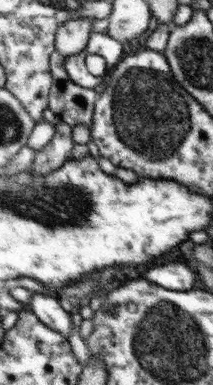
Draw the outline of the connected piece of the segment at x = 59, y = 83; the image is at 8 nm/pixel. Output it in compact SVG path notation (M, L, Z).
M55 50L50 55L50 72L52 72L52 90L50 90L50 110L58 116L59 121L74 127L78 124L82 126L92 126L93 110L95 102L100 95L94 89L78 87L68 76L65 69L65 58L60 51Z

